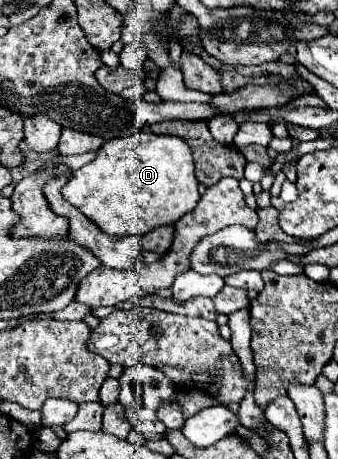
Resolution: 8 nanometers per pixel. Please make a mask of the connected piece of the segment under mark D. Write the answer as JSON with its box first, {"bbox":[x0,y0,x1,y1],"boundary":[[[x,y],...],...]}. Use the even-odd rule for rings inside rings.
{"bbox":[61,130,201,236],"boundary":[[[149,130],[107,140],[95,160],[73,172],[73,178],[61,188],[61,194],[111,236],[143,236],[157,226],[175,224],[183,214],[191,212],[201,198],[197,196],[195,162],[189,144],[183,138],[179,140],[179,136],[159,136]]]}

